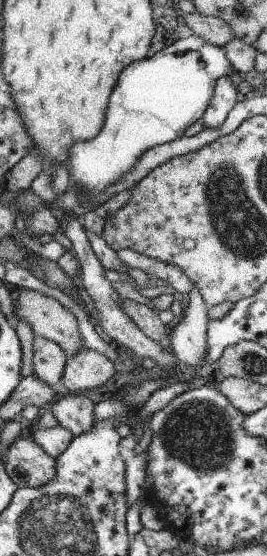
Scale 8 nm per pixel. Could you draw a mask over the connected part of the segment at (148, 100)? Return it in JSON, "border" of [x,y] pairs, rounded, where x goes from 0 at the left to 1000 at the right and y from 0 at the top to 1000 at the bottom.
{"border":[[[715,63],[704,68],[629,72],[618,85],[577,101],[509,110],[494,119],[464,124],[464,140],[446,140],[416,176],[408,178],[397,219],[371,245],[341,254],[292,254],[258,272],[262,302],[285,322],[277,336],[292,336],[322,353],[322,360],[404,333],[423,333],[449,324],[502,297],[506,291],[547,275],[554,268],[584,263],[592,255],[648,254],[689,243],[689,234],[734,218],[749,218],[790,187],[801,173],[805,153],[824,140],[884,138],[869,112],[854,112],[831,86],[816,81],[772,76],[757,67]]]}

